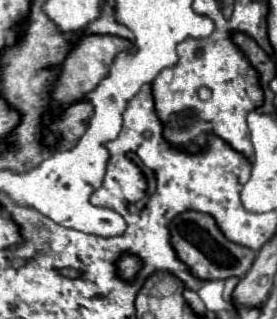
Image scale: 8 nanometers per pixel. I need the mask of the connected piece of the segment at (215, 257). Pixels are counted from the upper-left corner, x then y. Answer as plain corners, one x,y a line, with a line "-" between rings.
184,211
176,215
170,223
170,241
178,259
188,267
188,271
194,277
202,281
244,277
256,257
252,249
228,241
224,233
218,229
214,217
208,213
200,213
200,211

